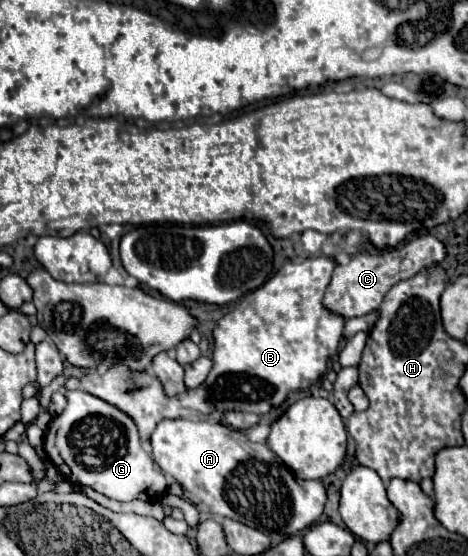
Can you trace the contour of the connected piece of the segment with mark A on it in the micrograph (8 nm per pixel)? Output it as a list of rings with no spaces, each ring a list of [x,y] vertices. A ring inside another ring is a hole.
[[[163,419],[157,423],[151,435],[153,459],[163,473],[177,479],[189,495],[205,503],[213,515],[229,517],[245,523],[247,527],[259,529],[265,535],[297,535],[323,513],[325,505],[325,487],[321,481],[299,481],[295,475],[277,459],[277,455],[261,443],[249,439],[235,439],[237,433],[225,427],[223,423],[209,421],[191,421],[191,419]]]

